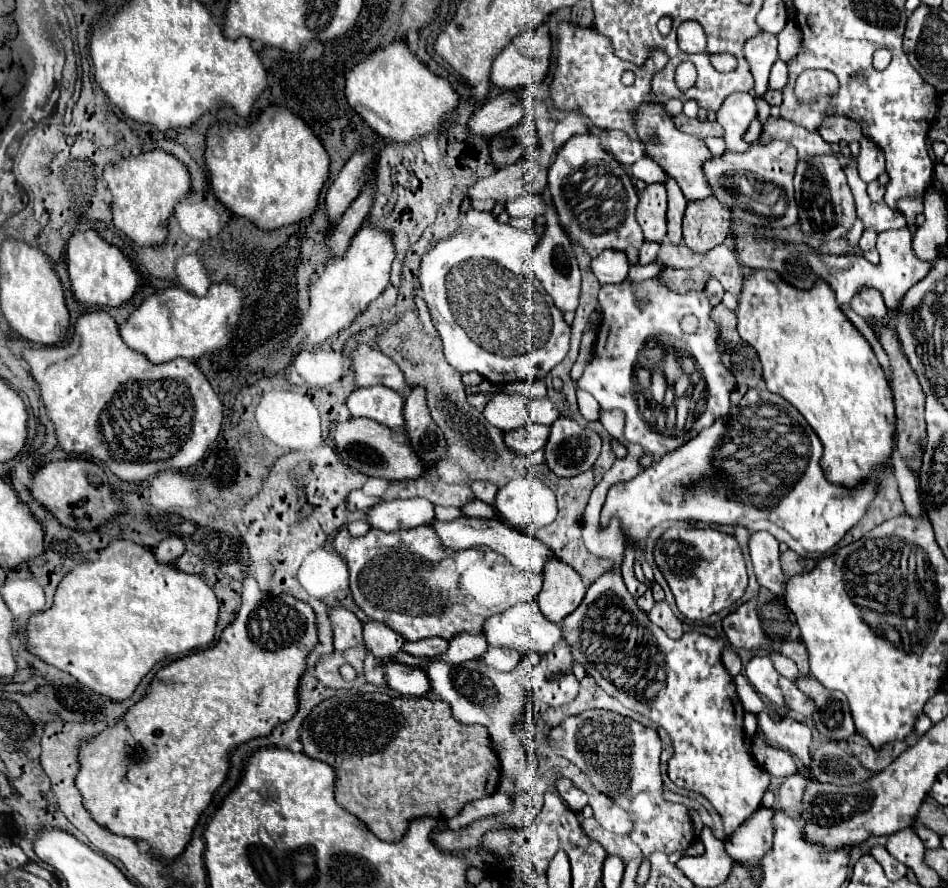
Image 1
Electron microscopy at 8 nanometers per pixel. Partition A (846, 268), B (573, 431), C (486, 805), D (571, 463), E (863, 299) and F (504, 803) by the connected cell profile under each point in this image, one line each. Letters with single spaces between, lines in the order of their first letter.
A
B D
C F
E

